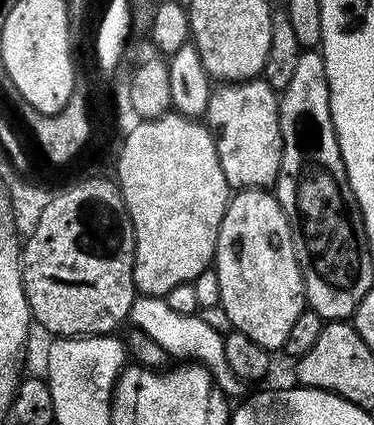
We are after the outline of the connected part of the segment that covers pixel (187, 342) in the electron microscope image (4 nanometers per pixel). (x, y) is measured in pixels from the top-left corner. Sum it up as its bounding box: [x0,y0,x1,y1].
[131,296,246,398]

